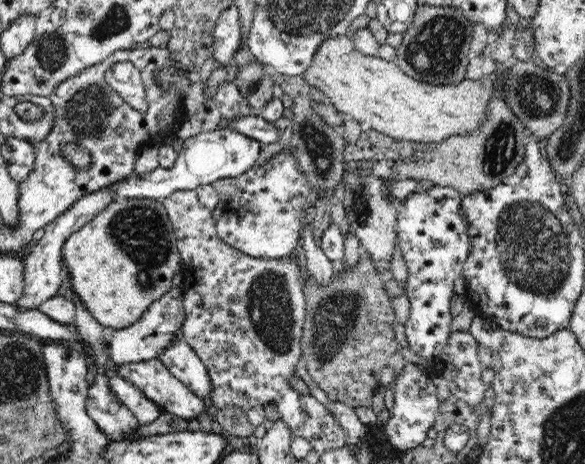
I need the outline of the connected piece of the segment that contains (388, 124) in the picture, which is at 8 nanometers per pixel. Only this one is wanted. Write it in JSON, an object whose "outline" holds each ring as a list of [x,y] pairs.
{"outline":[[[346,35],[328,37],[322,41],[312,57],[310,67],[301,75],[308,86],[326,95],[340,114],[358,123],[367,121],[370,127],[394,139],[406,139],[406,141],[426,143],[431,146],[450,136],[478,129],[478,125],[486,119],[487,103],[494,89],[494,81],[498,81],[498,76],[492,72],[484,81],[470,81],[466,78],[459,84],[452,85],[422,83],[406,75],[396,61],[386,61],[380,56],[367,56],[360,53],[354,47],[353,39]]]}

